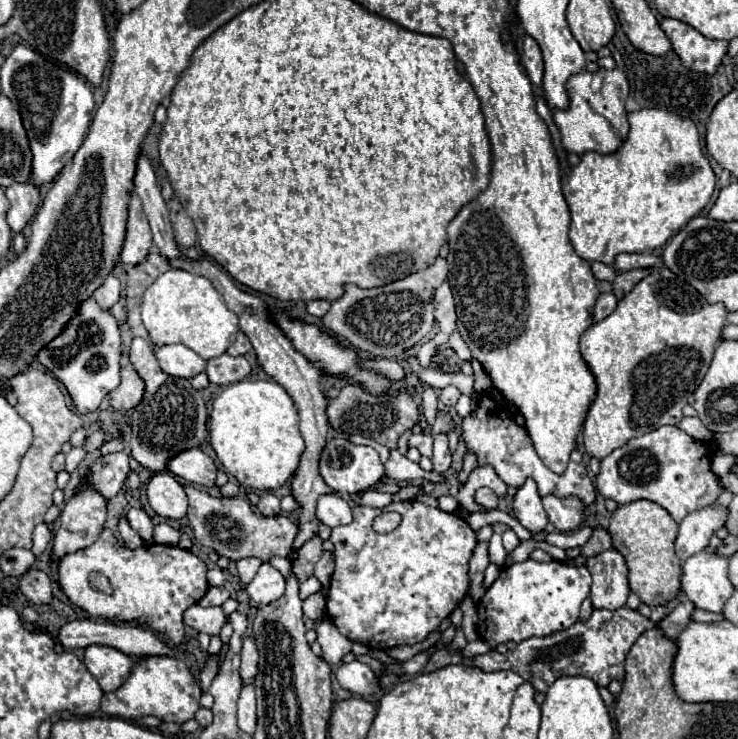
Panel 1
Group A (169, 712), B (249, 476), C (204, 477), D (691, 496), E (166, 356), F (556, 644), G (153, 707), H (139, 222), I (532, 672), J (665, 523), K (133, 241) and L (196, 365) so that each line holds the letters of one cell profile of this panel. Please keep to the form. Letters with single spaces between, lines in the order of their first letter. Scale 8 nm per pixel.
A G
B
C
D
E L
F I
H K
J

